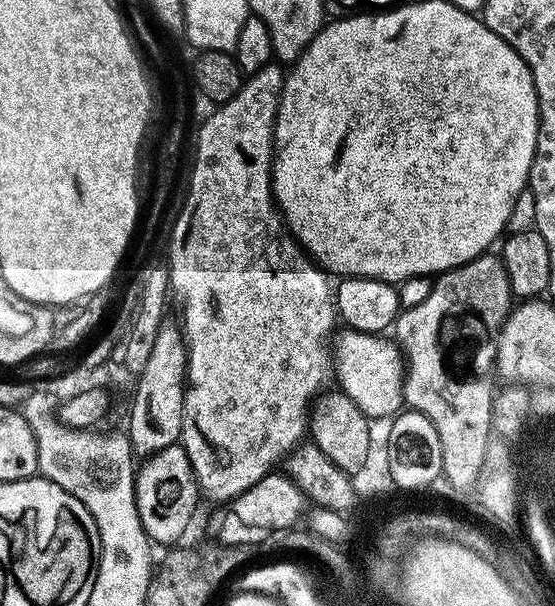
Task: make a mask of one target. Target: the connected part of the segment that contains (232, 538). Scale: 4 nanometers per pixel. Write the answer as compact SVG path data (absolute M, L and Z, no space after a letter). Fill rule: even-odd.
M279 472L265 474L263 480L257 481L251 488L245 490L238 497L228 503L225 515L221 518L221 538L225 544L235 546L252 545L254 530L274 530L292 529L301 514L307 508L307 499L300 487L292 479ZM306 505L306 506L305 506Z

